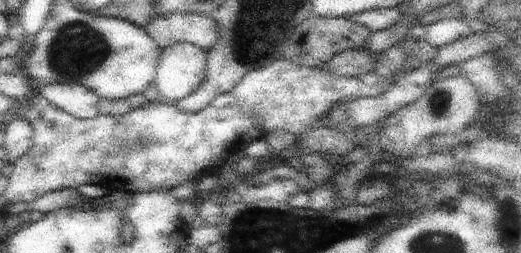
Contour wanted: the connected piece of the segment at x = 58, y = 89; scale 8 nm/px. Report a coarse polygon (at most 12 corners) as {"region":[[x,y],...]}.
{"region":[[52,82],[37,91],[78,119],[99,114],[96,94],[83,85]]}

